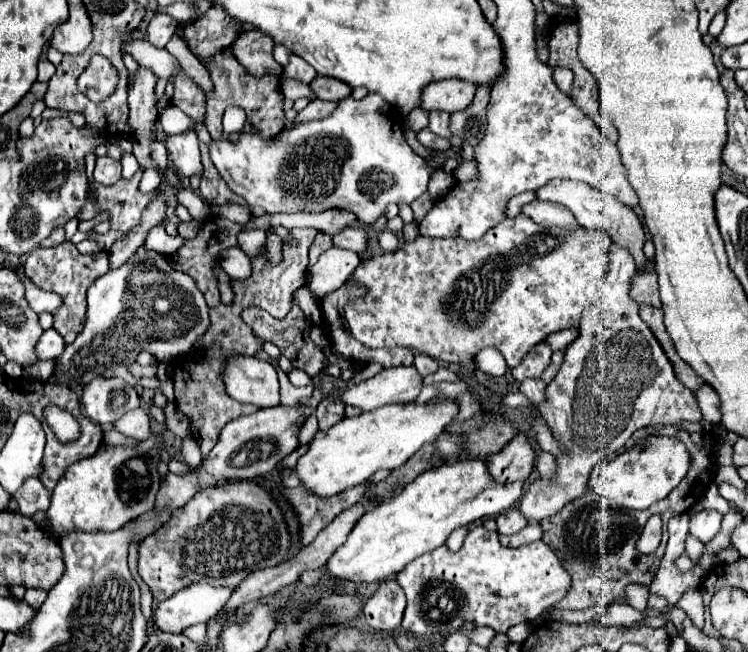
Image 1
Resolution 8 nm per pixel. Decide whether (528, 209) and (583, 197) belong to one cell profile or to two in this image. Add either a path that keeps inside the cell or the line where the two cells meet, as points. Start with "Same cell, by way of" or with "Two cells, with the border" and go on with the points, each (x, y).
Two cells, with the border (536, 199), (563, 205), (566, 209), (569, 209), (569, 212), (573, 213), (579, 226)

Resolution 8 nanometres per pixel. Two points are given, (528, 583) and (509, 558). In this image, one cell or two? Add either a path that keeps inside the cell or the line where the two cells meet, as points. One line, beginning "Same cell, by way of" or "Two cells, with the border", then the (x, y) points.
Same cell, by way of (516, 570)

